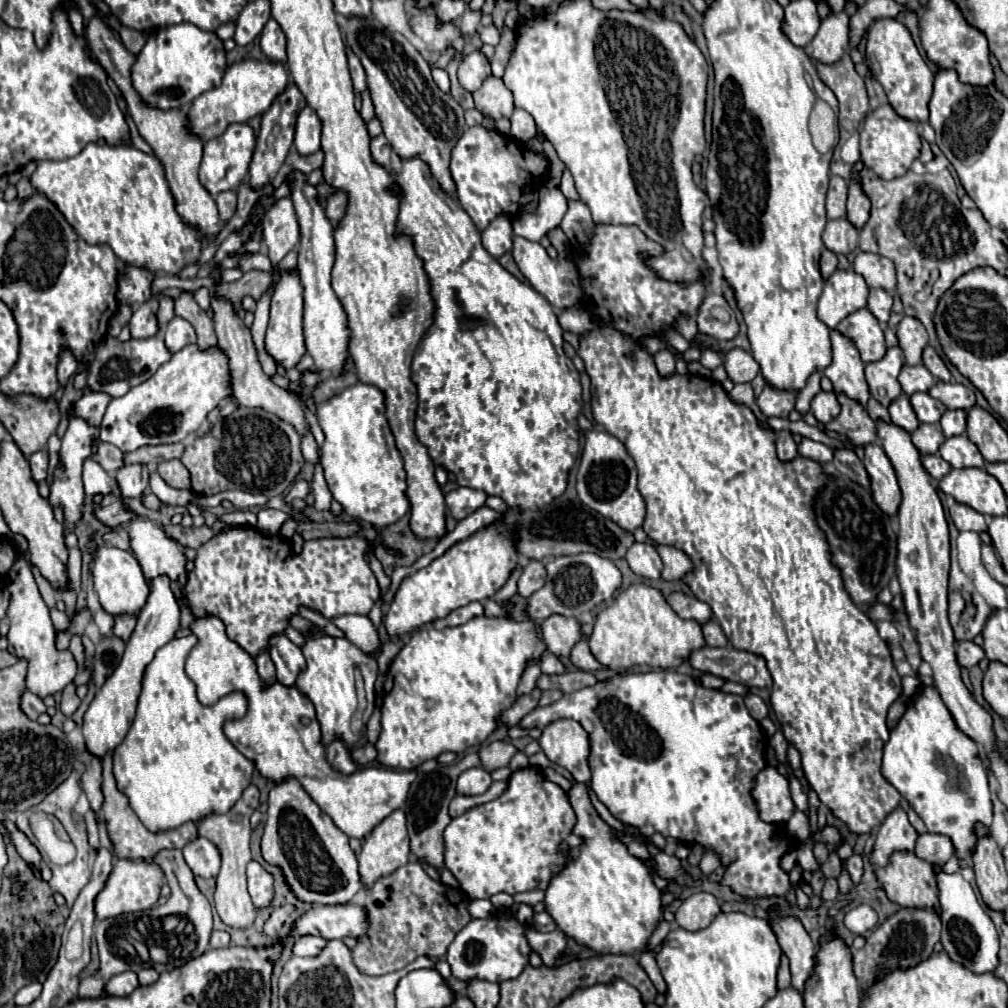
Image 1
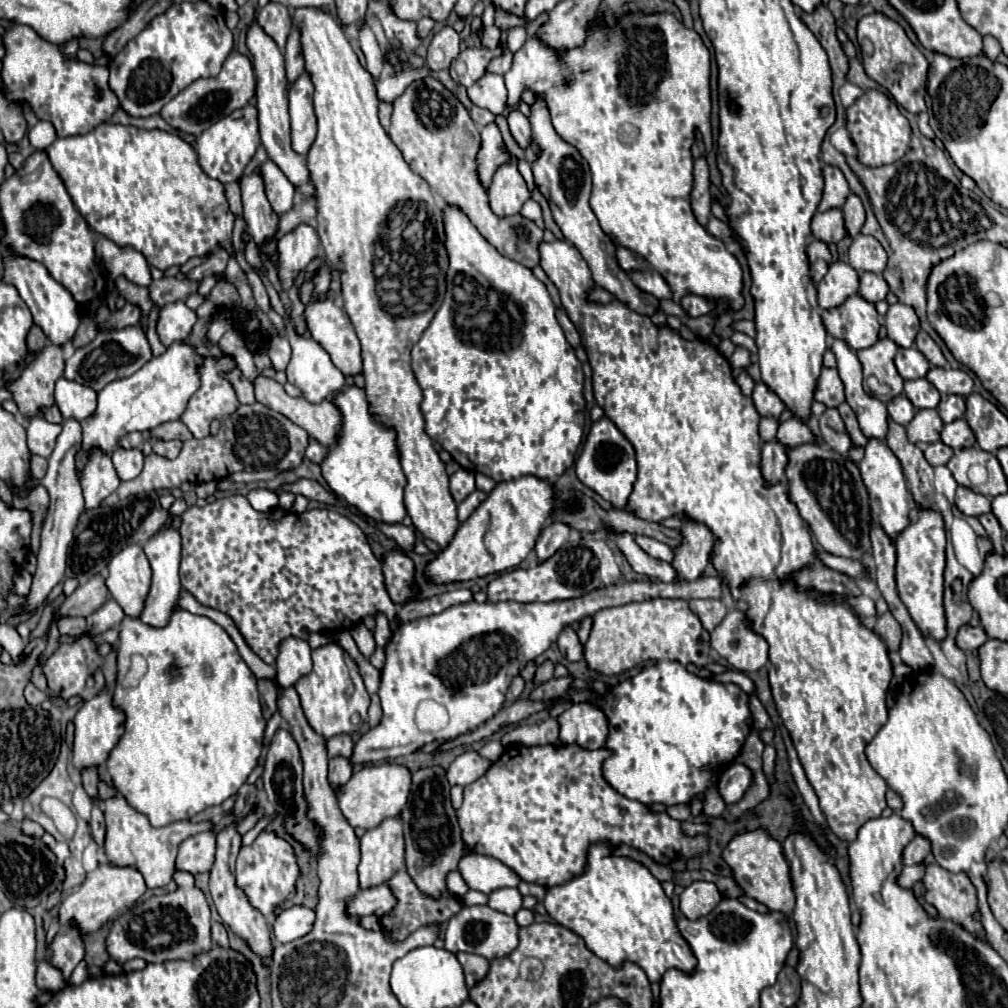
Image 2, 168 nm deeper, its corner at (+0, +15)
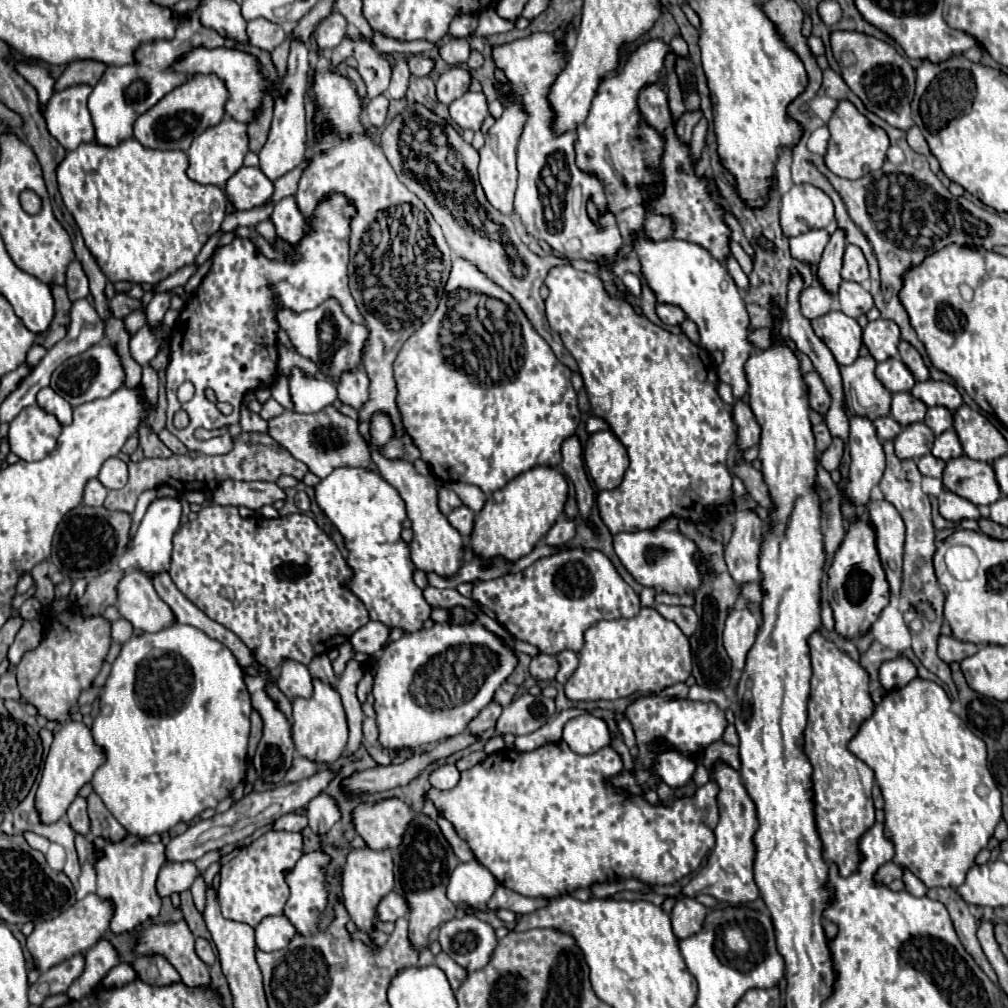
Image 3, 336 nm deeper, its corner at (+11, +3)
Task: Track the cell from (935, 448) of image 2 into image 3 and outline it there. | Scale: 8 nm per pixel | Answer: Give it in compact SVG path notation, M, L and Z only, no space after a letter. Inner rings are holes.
M924 455L922 459L918 459L918 469L920 469L920 473L922 475L926 475L926 477L936 477L936 479L940 479L942 477L942 471L944 471L944 461L942 459L936 459L934 455Z

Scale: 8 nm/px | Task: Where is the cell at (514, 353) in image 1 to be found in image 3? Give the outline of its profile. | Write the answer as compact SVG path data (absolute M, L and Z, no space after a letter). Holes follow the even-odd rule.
M458 257L452 263L452 271L448 275L448 281L446 281L444 289L446 289L448 295L444 295L444 299L440 301L436 313L404 343L404 347L400 349L400 353L394 361L394 379L396 379L396 387L398 387L396 405L402 413L404 429L410 435L412 443L420 449L422 459L430 465L432 473L440 481L470 483L470 485L480 487L486 495L502 489L508 481L512 481L520 473L526 473L534 467L540 467L540 465L542 467L558 467L562 463L562 443L576 433L576 427L578 427L578 421L580 421L580 411L578 411L578 405L576 405L576 391L572 389L572 383L570 383L570 373L572 371L556 359L550 345L544 341L544 337L540 337L536 333L536 329L528 321L526 313L520 309L516 299L508 291L504 291L500 285L496 285L488 275L484 275L468 259Z

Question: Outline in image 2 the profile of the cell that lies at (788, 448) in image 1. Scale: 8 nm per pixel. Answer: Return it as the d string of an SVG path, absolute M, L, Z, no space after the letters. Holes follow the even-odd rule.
M775 439L761 447L761 475L765 477L765 485L777 485L777 481L783 481L785 465L787 465L787 447L779 445Z

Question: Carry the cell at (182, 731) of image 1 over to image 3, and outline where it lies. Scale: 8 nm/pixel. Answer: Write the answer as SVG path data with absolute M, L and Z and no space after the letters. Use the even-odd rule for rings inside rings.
M174 623L158 633L142 633L138 637L132 637L128 643L122 645L120 655L112 663L112 671L110 671L110 677L106 679L104 693L100 699L100 713L92 725L94 741L98 741L98 745L102 745L106 751L106 763L96 769L90 783L94 791L100 795L100 799L104 801L104 805L108 807L108 811L116 817L116 821L128 833L140 835L140 837L150 837L154 833L162 835L168 829L172 829L176 823L182 823L182 821L188 823L194 817L198 817L202 811L216 809L216 805L224 797L232 795L234 789L242 783L244 773L246 773L244 757L248 755L250 711L252 711L252 703L250 703L250 693L244 683L244 673L242 669L238 669L238 663L234 661L234 655L230 653L230 649L226 649L226 645L222 645L220 641L210 639L206 633L202 633L200 629L194 629L192 625L180 625L180 623Z

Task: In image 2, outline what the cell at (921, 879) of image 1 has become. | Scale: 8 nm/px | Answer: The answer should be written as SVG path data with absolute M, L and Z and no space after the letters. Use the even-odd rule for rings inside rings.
M931 863L927 865L923 887L925 901L931 903L941 917L961 923L969 933L985 941L985 929L981 921L975 919L975 913L979 911L977 889L965 873L951 873L937 863Z

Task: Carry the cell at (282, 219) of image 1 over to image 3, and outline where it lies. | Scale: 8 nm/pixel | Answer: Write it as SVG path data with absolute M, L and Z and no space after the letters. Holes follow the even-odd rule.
M242 167L226 183L226 193L238 211L250 211L270 203L274 183L262 173L260 167Z

